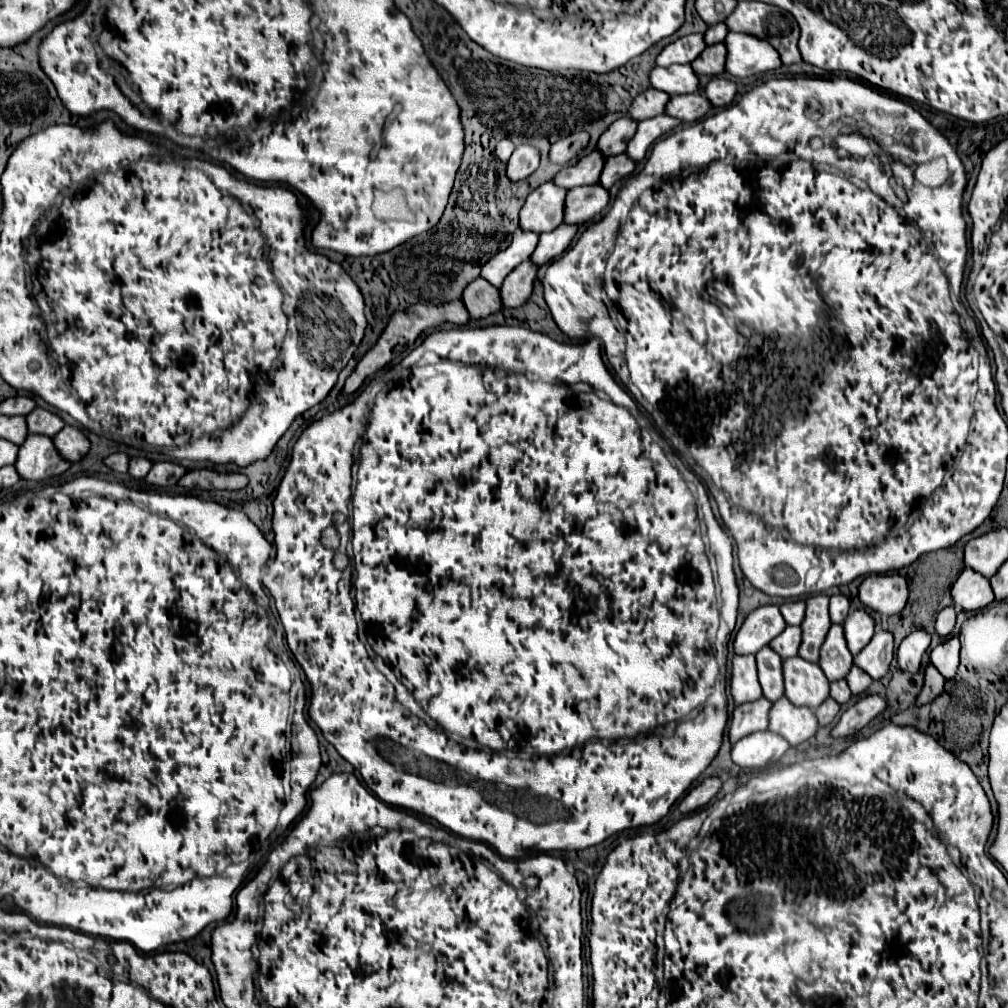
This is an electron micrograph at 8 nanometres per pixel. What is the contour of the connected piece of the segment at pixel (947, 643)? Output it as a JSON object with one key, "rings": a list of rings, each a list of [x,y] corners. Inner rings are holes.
{"rings":[[[956,636],[950,640],[944,640],[940,646],[936,646],[930,654],[932,666],[946,678],[952,680],[958,670],[958,652],[960,652],[960,642]]]}

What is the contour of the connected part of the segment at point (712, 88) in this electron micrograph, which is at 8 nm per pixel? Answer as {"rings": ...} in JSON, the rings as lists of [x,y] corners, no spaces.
{"rings":[[[712,78],[704,88],[704,96],[708,102],[712,102],[714,108],[728,106],[736,96],[736,84],[726,78]]]}

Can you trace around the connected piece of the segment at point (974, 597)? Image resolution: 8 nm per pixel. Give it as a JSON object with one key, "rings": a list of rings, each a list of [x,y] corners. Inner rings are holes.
{"rings":[[[964,568],[960,572],[958,580],[952,584],[950,594],[952,594],[952,606],[962,608],[966,612],[986,608],[994,600],[990,582],[970,568]]]}

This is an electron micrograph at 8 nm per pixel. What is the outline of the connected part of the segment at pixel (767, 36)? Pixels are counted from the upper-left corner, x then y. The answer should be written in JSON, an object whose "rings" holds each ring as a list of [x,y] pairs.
{"rings":[[[738,2],[736,10],[726,18],[724,22],[728,26],[730,32],[742,32],[742,34],[752,34],[760,40],[766,40],[768,44],[772,44],[776,48],[776,52],[780,54],[782,64],[794,64],[794,62],[802,62],[802,56],[798,52],[798,36],[800,36],[800,28],[794,20],[794,16],[778,6],[770,6],[770,4],[762,4],[762,2]]]}

